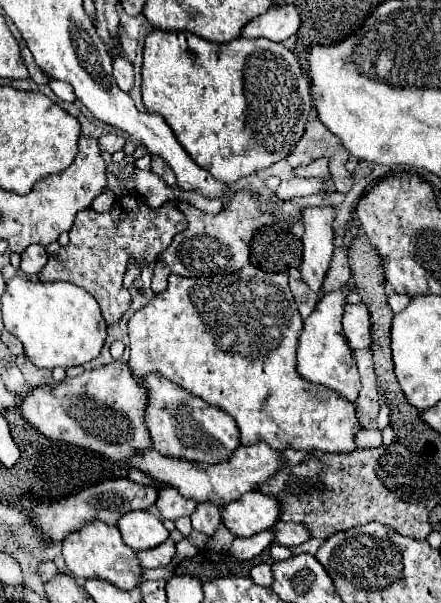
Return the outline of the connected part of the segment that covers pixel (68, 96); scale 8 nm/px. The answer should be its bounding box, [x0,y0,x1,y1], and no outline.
[48,79,76,102]

